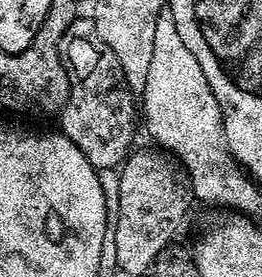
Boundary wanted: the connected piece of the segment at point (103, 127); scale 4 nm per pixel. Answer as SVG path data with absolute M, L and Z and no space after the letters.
M74 18L61 37L61 61L69 74L69 100L59 116L60 134L66 135L98 172L120 168L133 143L133 99L123 69L99 37L92 18Z

